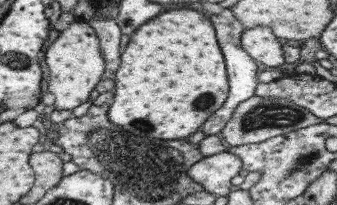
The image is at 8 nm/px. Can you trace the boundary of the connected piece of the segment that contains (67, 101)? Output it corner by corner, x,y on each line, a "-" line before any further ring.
77,19
61,32
46,54
46,63
51,73
49,91
55,95
56,109
72,110
86,103
94,89
98,89
104,81
102,79
108,69
106,62
101,37
92,24

